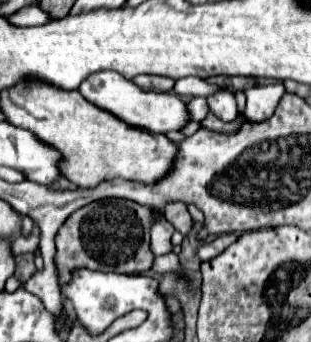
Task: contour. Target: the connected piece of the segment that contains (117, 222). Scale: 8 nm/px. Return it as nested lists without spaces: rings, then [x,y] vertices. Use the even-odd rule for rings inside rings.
[[[119,198],[91,202],[73,212],[55,236],[55,266],[59,272],[59,284],[69,284],[71,270],[77,268],[117,274],[147,272],[153,264],[153,252],[149,250],[151,222],[153,208],[143,208],[141,204]]]

